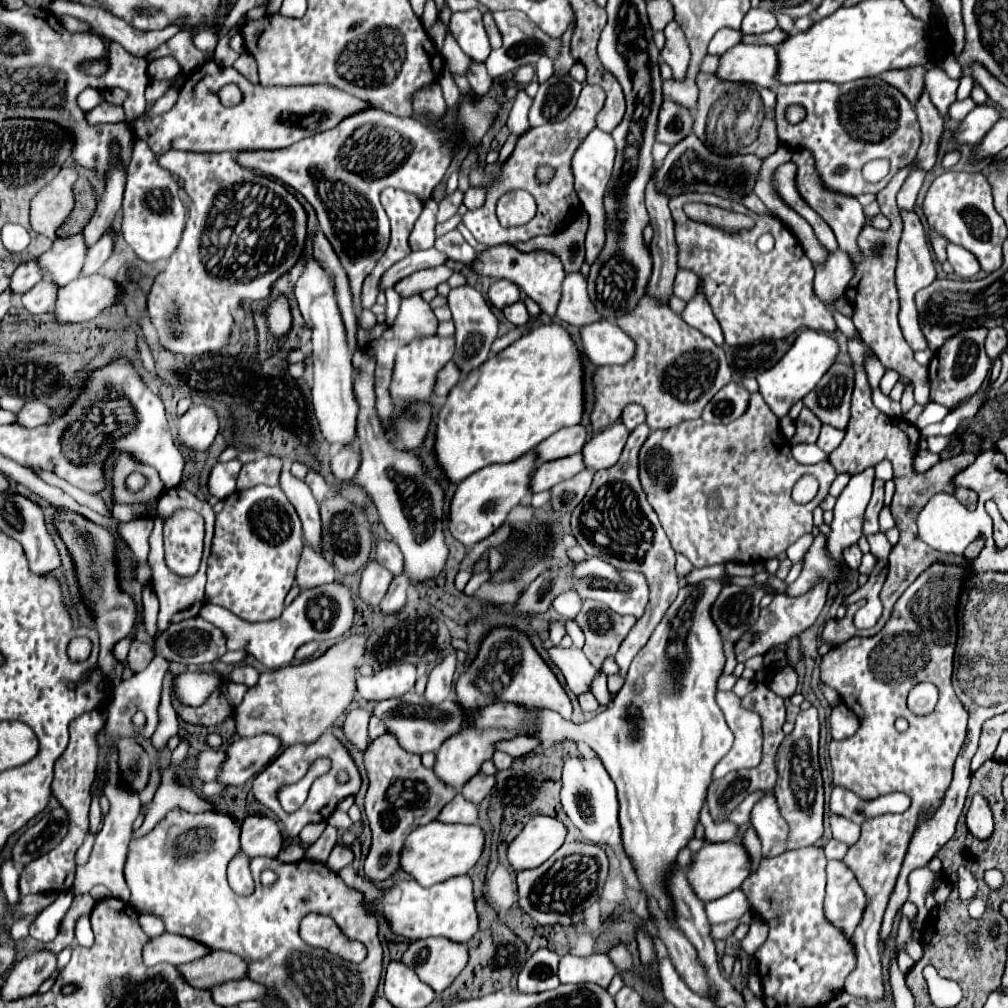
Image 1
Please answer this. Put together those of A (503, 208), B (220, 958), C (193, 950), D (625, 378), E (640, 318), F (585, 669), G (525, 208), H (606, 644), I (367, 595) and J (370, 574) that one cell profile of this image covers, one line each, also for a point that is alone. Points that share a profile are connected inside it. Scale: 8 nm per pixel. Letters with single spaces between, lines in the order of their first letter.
A G
B
C
D E
F
H
I J

